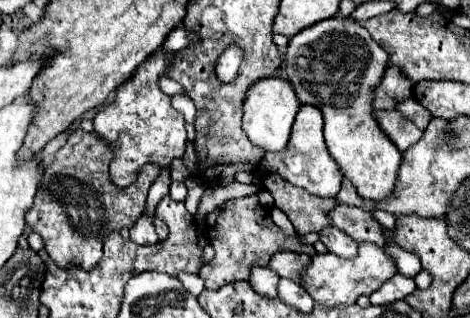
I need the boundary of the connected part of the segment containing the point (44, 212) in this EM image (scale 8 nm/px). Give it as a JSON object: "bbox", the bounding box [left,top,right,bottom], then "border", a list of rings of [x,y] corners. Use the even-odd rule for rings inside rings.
{"bbox":[26,129,160,271],"border":[[[76,129],[70,133],[66,145],[56,151],[50,167],[38,183],[34,205],[26,211],[26,223],[44,239],[44,253],[60,267],[80,267],[92,271],[92,267],[102,259],[102,245],[110,233],[124,227],[132,227],[142,215],[146,205],[146,195],[160,167],[146,163],[132,185],[116,187],[110,181],[108,163],[112,159],[112,149],[96,133],[86,133]]]}

